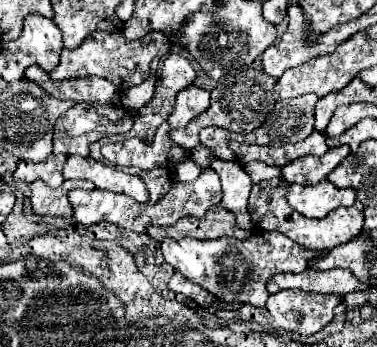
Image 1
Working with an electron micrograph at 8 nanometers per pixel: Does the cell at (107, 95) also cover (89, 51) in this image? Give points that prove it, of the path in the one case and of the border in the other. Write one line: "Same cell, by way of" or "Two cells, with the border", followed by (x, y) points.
Two cells, with the border (49, 73), (50, 78), (54, 82), (90, 76), (105, 78), (112, 82), (112, 84), (115, 84), (118, 92), (122, 94)

